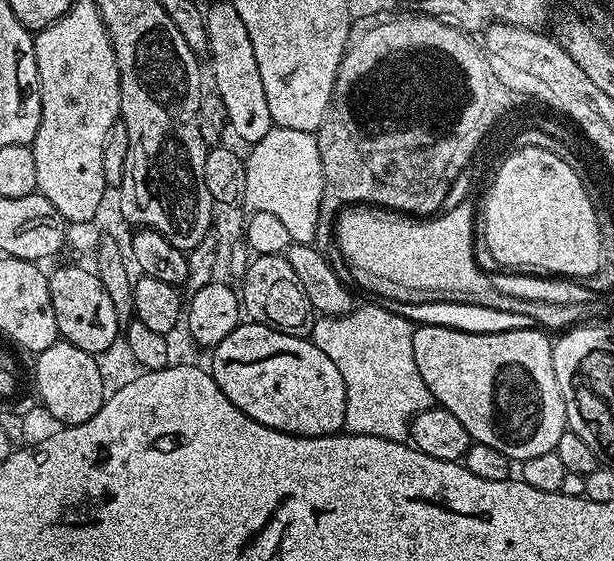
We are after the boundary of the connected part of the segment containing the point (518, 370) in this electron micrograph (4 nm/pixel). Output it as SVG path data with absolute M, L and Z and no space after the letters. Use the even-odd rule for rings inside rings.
M419 325L412 335L412 355L416 355L416 368L428 383L428 391L432 391L435 402L441 408L452 411L460 423L464 423L464 431L468 431L471 442L496 447L511 462L521 463L532 459L536 455L554 452L556 443L560 443L560 435L567 432L566 408L564 407L564 395L560 395L560 383L556 383L556 371L554 370L554 346L551 338L541 328L525 329L524 331L504 331L503 333L469 333L468 331L456 331L448 327L432 327L431 325Z

